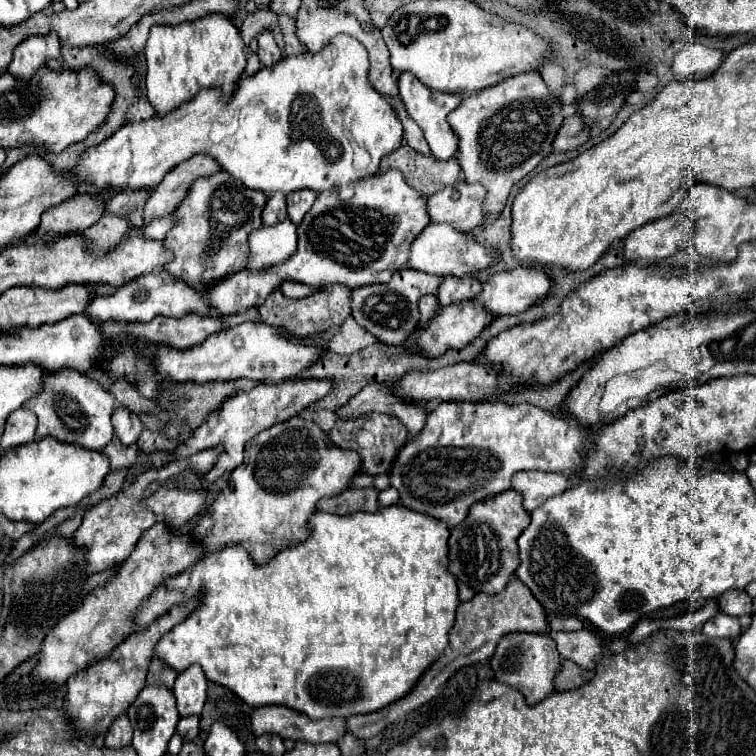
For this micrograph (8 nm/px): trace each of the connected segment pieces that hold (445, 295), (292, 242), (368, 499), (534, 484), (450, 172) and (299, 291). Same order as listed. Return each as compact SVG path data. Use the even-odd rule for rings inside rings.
M470 275L456 279L456 277L444 277L438 289L438 301L442 307L458 301L466 301L476 297L476 293L482 291L482 283Z
M290 219L272 227L254 229L250 233L248 269L268 269L270 265L286 261L296 251L296 243L296 225Z
M346 489L334 497L322 497L316 505L318 511L334 513L334 515L350 515L356 511L378 511L378 489Z
M522 471L512 477L512 489L524 495L524 509L534 511L546 499L564 493L568 489L568 475L564 473L542 473Z
M408 145L394 149L388 157L382 159L380 171L388 169L400 169L408 185L412 185L420 193L426 193L428 197L460 179L460 165L456 157L452 157L450 161L440 161L422 155Z
M284 281L280 285L280 290L286 297L290 297L290 299L300 299L300 297L312 295L316 291L310 285L302 285L302 283L294 283L294 281Z

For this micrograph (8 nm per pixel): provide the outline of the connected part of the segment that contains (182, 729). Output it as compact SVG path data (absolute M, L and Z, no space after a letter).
M180 717L176 731L184 741L196 741L198 739L198 717Z

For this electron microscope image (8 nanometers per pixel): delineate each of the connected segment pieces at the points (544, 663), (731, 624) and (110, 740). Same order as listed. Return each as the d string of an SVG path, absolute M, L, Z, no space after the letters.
M508 633L508 637L502 637L502 641L498 641L496 651L490 659L490 667L496 681L518 689L526 697L526 701L532 705L542 701L554 691L554 675L560 667L560 653L550 635Z
M718 613L702 627L702 633L708 637L730 637L736 639L740 635L740 621L738 617L728 617L724 613Z
M126 713L118 715L106 733L106 747L120 749L132 743L132 725Z

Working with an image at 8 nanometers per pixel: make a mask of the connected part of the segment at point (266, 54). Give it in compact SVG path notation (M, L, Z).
M270 33L258 35L258 57L262 65L274 65L276 61L282 59L282 51Z

